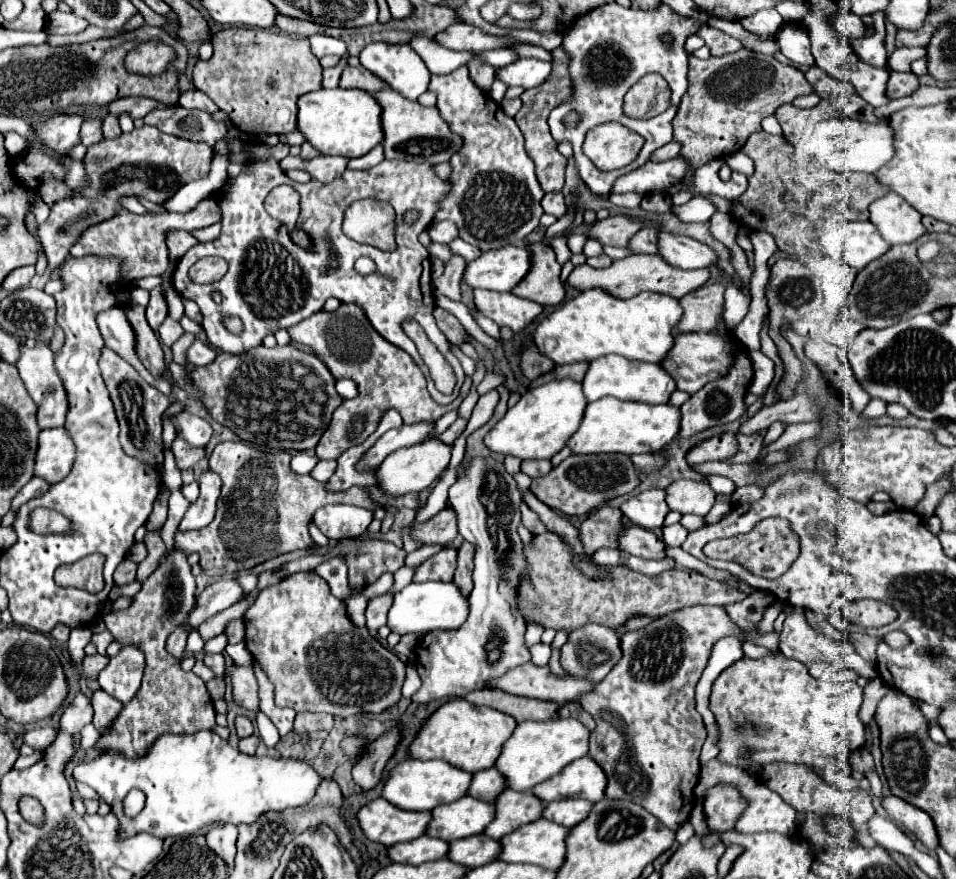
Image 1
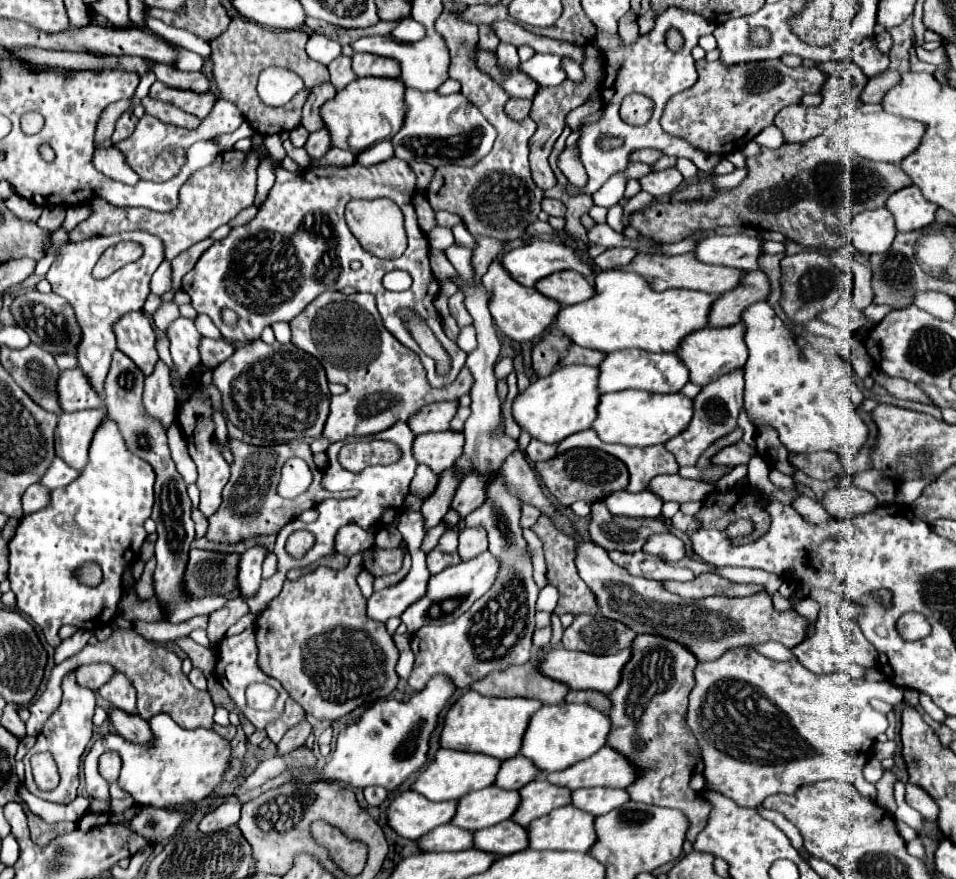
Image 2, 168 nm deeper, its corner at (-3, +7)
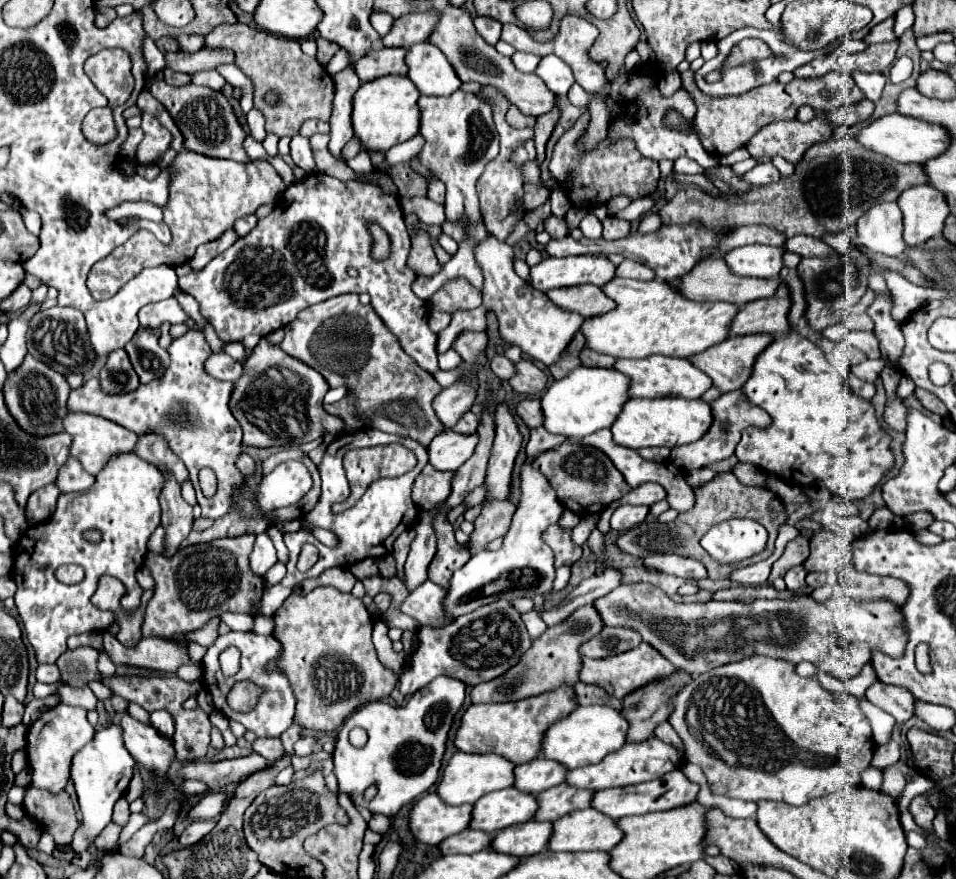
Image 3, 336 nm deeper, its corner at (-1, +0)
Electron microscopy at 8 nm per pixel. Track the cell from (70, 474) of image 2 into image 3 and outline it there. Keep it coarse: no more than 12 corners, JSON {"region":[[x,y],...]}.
{"region":[[65,461],[55,485],[61,493],[85,491],[93,485],[81,463]]}

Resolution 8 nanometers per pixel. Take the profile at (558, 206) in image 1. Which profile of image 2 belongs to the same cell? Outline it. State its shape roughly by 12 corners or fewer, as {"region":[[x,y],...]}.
{"region":[[545,198],[541,206],[549,216],[565,216],[559,200]]}

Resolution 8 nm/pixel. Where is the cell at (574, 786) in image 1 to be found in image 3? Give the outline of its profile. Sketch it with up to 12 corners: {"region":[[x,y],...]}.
{"region":[[623,745],[565,783],[589,791],[637,785],[679,769],[673,745]]}

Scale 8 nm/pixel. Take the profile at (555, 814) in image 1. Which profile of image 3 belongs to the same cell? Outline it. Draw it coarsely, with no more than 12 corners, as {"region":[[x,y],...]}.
{"region":[[681,769],[655,781],[603,789],[591,807],[619,819],[695,801]]}

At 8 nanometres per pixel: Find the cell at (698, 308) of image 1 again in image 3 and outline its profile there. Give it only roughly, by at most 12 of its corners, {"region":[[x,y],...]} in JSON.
{"region":[[789,289],[743,305],[729,335],[787,333]]}

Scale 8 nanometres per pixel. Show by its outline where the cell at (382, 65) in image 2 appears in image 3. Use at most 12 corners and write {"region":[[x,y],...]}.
{"region":[[379,49],[355,61],[359,79],[405,75],[405,49]]}

